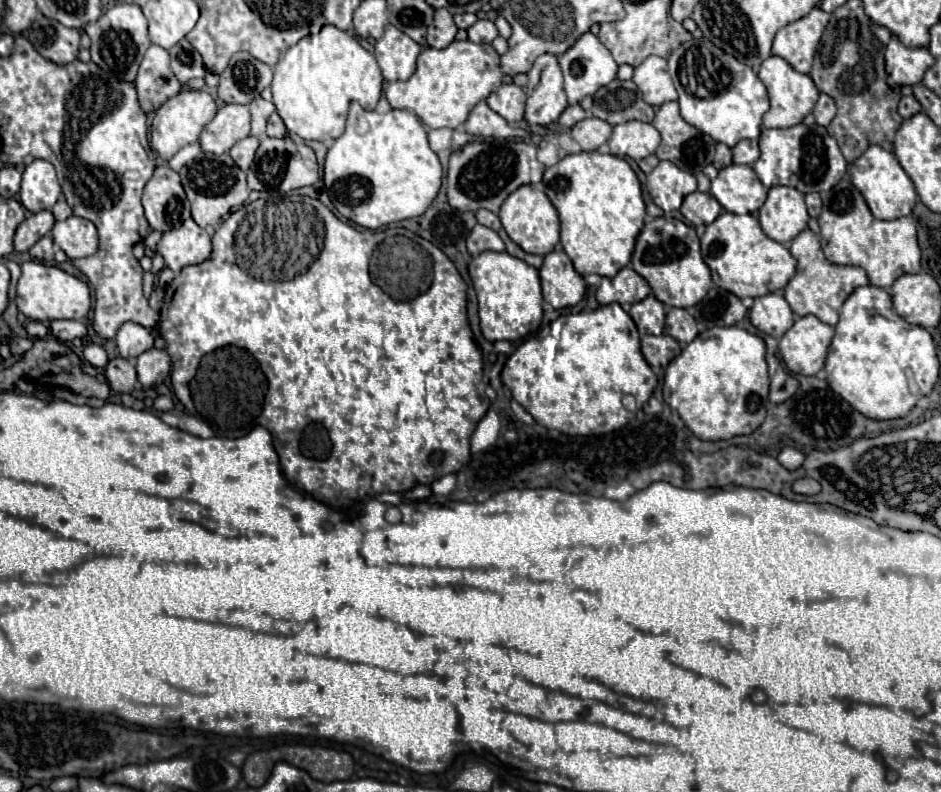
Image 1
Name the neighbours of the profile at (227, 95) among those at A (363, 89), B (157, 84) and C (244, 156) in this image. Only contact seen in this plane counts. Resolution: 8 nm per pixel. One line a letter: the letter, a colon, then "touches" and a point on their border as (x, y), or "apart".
A: touches (272, 77)
B: apart
C: apart

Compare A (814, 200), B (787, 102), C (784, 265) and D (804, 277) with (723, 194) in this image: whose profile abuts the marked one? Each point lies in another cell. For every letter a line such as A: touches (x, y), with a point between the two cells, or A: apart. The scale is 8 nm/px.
A: apart
B: apart
C: touches (738, 213)
D: apart

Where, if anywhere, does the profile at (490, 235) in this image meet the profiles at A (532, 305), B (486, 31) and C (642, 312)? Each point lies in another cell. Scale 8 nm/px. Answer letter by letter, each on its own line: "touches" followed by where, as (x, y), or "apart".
A: touches (487, 251)
B: apart
C: apart

